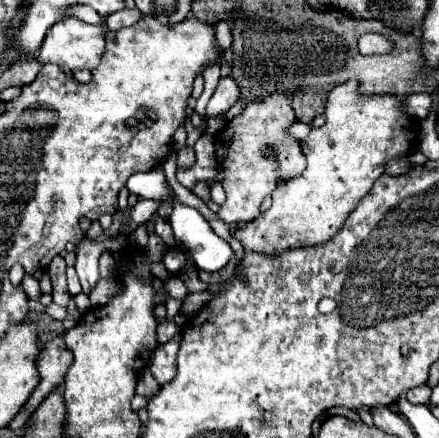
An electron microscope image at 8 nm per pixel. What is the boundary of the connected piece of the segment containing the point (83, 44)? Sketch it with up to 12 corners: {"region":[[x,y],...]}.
{"region":[[75,17],[53,25],[39,65],[95,69],[107,27]]}

